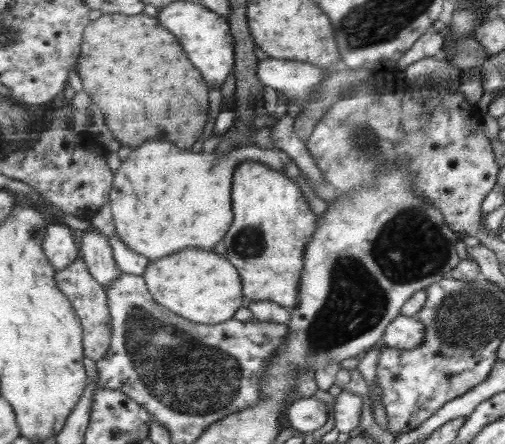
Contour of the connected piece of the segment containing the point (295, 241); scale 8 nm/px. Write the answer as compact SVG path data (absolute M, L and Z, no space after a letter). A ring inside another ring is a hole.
M245 160L233 172L231 198L233 221L228 237L224 237L225 258L242 275L244 300L272 301L294 309L299 301L305 250L319 229L299 183L262 162Z

